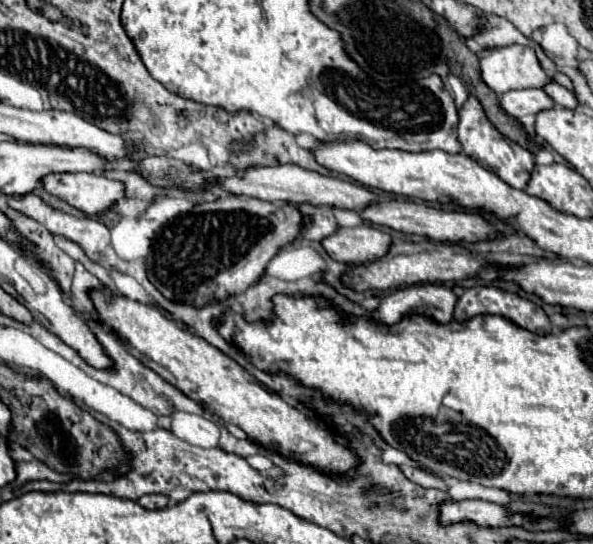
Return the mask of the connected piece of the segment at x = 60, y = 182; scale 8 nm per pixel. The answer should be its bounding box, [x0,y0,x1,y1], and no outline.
[43,173,125,217]

